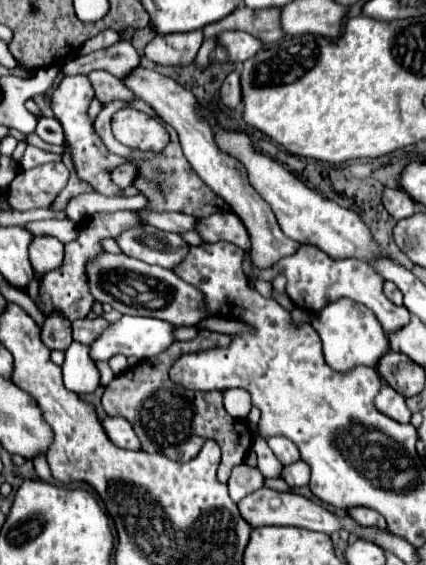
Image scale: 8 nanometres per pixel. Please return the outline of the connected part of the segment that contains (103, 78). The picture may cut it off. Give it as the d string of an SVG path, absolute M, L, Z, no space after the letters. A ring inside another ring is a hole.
M92 71L92 73L88 75L88 79L90 79L90 83L92 83L94 91L96 91L96 97L100 99L102 105L106 105L106 103L110 103L110 101L114 101L114 99L128 101L128 103L134 101L130 89L126 89L126 87L120 83L118 77L114 77L114 75L106 73L106 71Z

